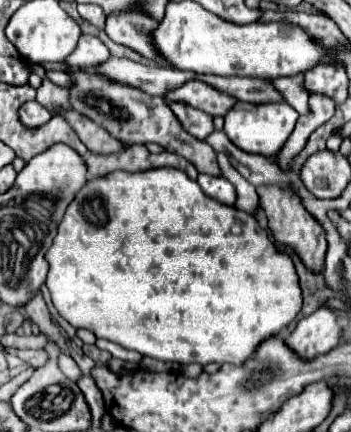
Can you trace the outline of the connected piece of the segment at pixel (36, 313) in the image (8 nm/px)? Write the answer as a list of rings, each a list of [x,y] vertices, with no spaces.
[[[38,293],[38,297],[34,297],[34,299],[26,305],[26,315],[30,317],[32,323],[38,325],[40,333],[44,333],[44,335],[48,337],[48,343],[58,345],[60,353],[70,355],[70,349],[68,349],[68,345],[66,345],[66,339],[60,335],[58,325],[52,321],[52,317],[50,317],[50,313],[48,313],[48,307],[46,307],[46,303],[44,303],[44,299],[42,299],[40,293]]]

